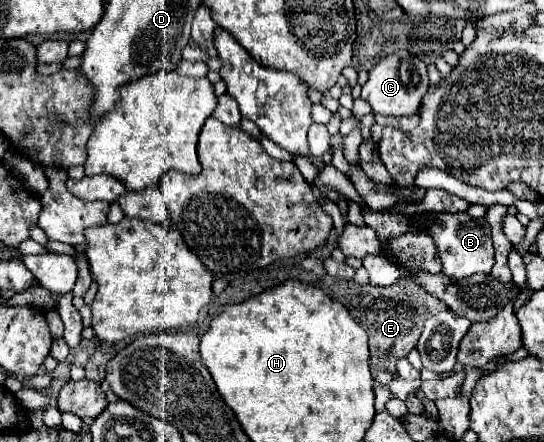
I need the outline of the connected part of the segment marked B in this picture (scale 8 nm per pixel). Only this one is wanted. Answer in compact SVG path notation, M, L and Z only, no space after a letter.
M433 213L437 223L431 227L437 249L443 261L443 273L455 279L469 277L475 273L491 273L495 263L495 251L491 241L491 229L485 219L471 219L467 213Z

